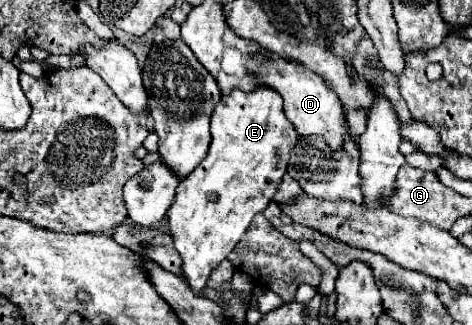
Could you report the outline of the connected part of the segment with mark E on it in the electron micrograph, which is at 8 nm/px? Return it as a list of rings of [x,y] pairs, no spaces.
[[[264,84],[256,86],[252,92],[242,92],[234,88],[228,96],[222,96],[212,114],[210,132],[212,132],[212,144],[208,156],[204,158],[202,164],[198,164],[198,168],[192,174],[188,174],[178,184],[174,204],[166,214],[170,222],[170,234],[174,236],[174,248],[180,252],[184,262],[182,264],[184,276],[188,284],[194,286],[196,294],[200,294],[200,290],[206,286],[210,272],[240,242],[252,218],[264,212],[264,208],[276,194],[276,188],[282,184],[282,176],[286,174],[292,148],[296,146],[298,140],[298,132],[284,116],[282,96]]]

